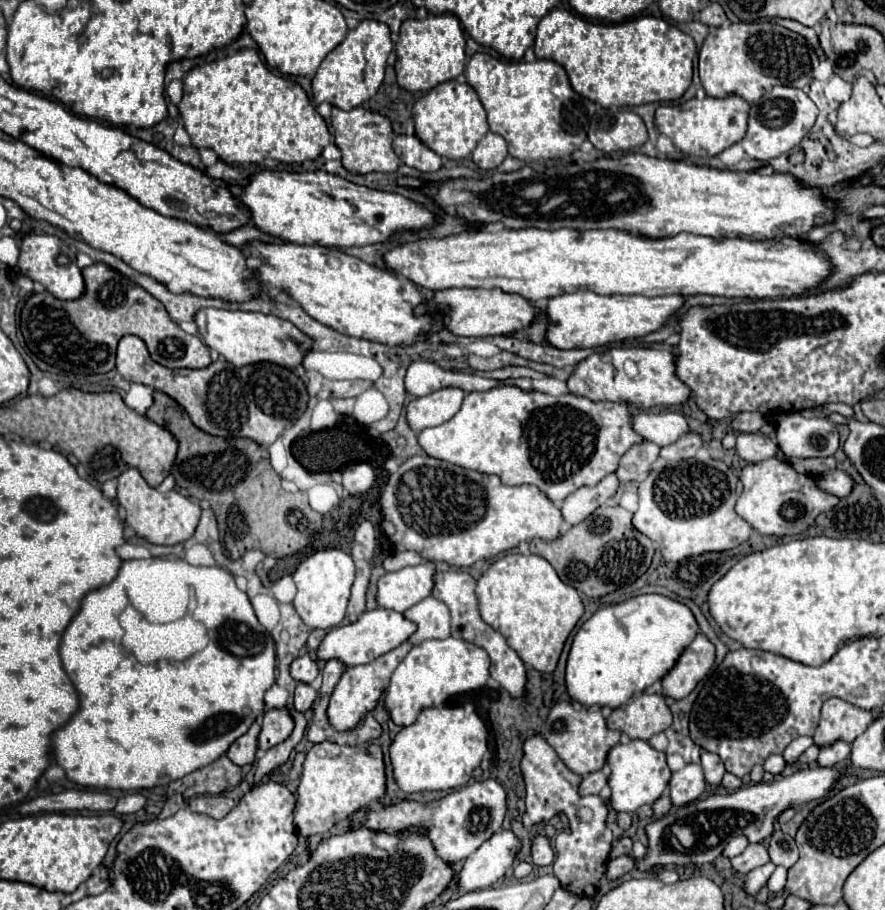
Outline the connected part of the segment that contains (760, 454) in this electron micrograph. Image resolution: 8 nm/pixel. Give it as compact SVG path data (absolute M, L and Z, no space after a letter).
M739 433L735 449L739 457L745 459L747 463L757 463L757 461L777 455L779 445L763 433Z

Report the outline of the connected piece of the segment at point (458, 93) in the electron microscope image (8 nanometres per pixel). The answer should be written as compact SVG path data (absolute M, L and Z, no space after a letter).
M445 81L421 97L413 105L413 121L415 135L437 155L447 159L465 159L489 131L487 115L475 89L463 81Z

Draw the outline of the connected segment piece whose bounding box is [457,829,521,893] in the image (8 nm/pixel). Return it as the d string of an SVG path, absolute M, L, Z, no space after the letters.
M501 829L495 833L495 837L489 837L471 857L467 857L461 873L457 875L459 891L469 893L491 887L505 877L519 851L521 839L511 829Z

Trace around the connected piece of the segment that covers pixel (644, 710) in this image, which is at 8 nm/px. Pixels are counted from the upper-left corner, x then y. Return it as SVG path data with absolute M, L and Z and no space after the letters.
M641 693L607 717L607 727L627 733L631 739L651 739L673 723L673 713L663 695Z

